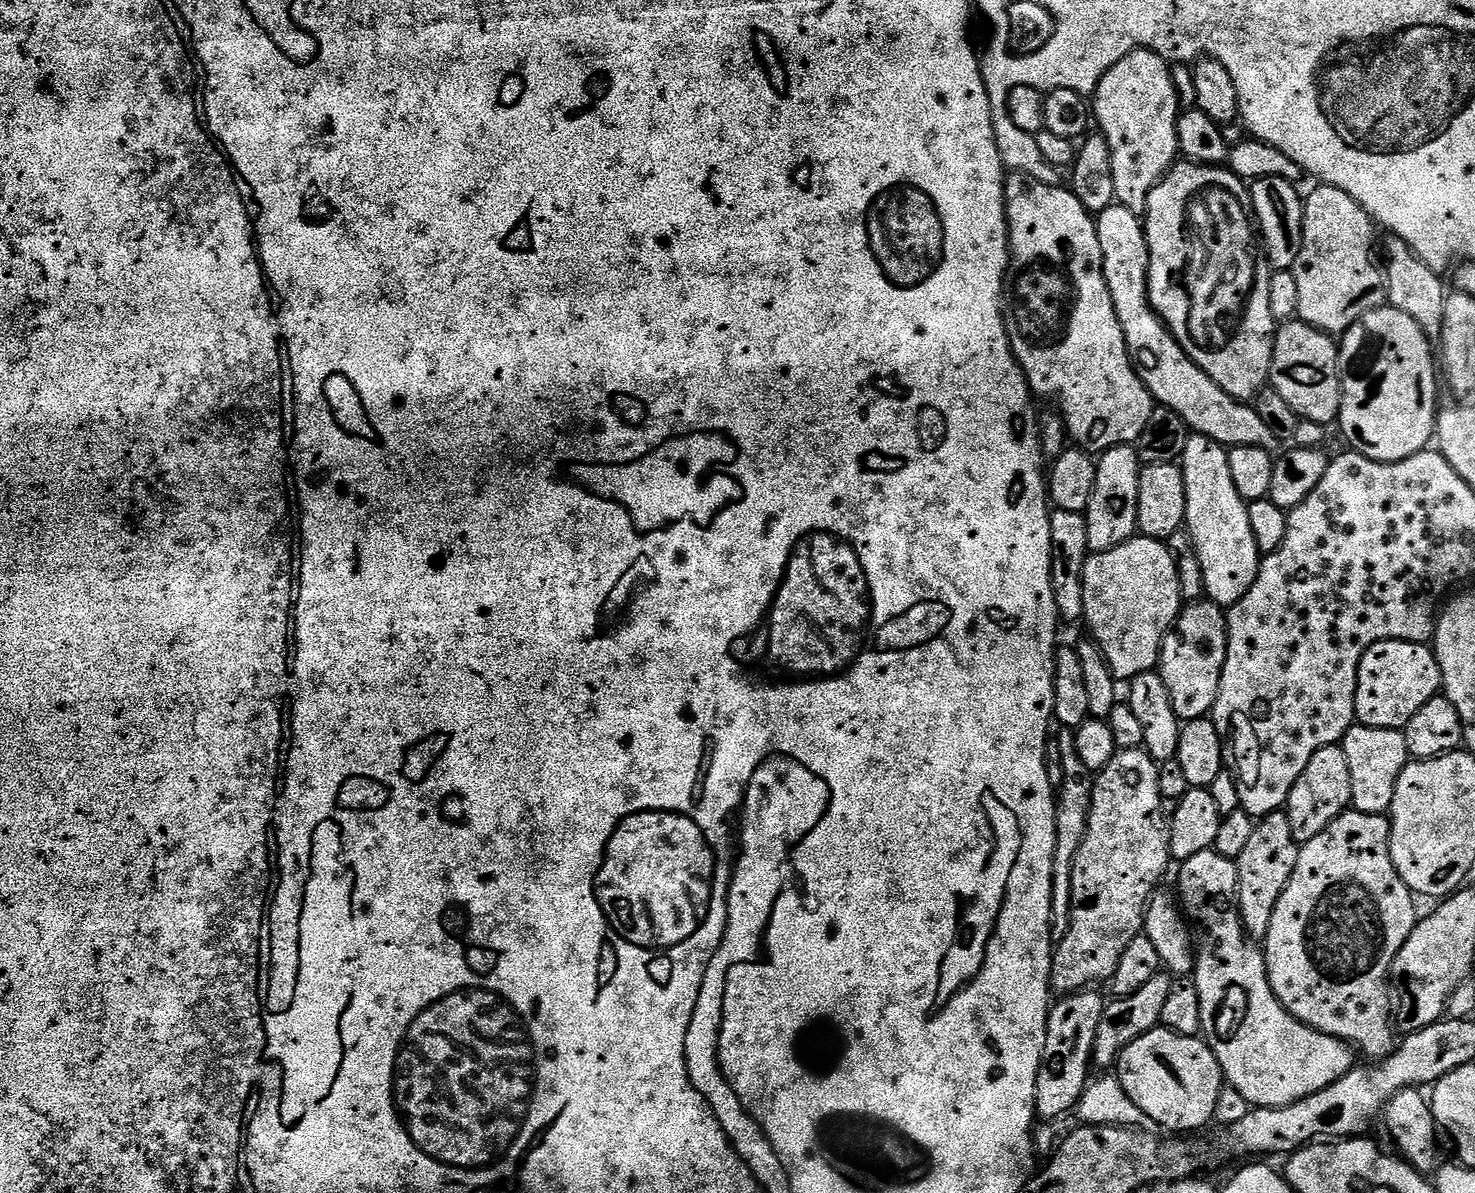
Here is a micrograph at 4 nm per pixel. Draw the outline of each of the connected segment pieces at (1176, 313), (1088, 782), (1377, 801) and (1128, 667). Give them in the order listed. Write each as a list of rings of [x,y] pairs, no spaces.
[[[1177,162],[1173,164],[1172,169],[1170,169],[1168,173],[1158,181],[1158,183],[1154,186],[1154,190],[1150,190],[1150,194],[1148,195],[1148,205],[1144,211],[1142,223],[1144,226],[1144,237],[1148,243],[1148,301],[1151,302],[1153,310],[1155,310],[1157,316],[1159,316],[1160,321],[1168,327],[1172,337],[1174,337],[1174,339],[1182,346],[1182,350],[1185,352],[1185,354],[1187,354],[1188,357],[1190,357],[1191,360],[1194,361],[1194,363],[1196,363],[1196,365],[1198,365],[1198,367],[1203,370],[1204,373],[1208,375],[1209,378],[1212,379],[1220,389],[1222,389],[1222,391],[1224,391],[1226,394],[1230,394],[1232,397],[1234,397],[1234,399],[1241,402],[1255,401],[1256,395],[1259,392],[1264,391],[1270,380],[1270,373],[1272,371],[1272,342],[1274,333],[1278,327],[1278,321],[1275,320],[1270,314],[1270,282],[1268,281],[1268,277],[1270,275],[1269,269],[1267,267],[1264,267],[1265,269],[1260,268],[1260,260],[1262,264],[1262,248],[1258,243],[1258,225],[1254,219],[1254,213],[1252,211],[1252,197],[1250,195],[1249,185],[1224,166],[1194,164],[1191,162]]]
[[[1068,730],[1060,734],[1056,742],[1062,754],[1064,775],[1056,797],[1056,845],[1052,871],[1052,939],[1056,942],[1064,937],[1068,929],[1072,909],[1072,863],[1086,838],[1094,783],[1093,773],[1088,772],[1086,766],[1082,766],[1082,758],[1078,758],[1075,735]]]
[[[1356,722],[1344,736],[1342,747],[1346,754],[1346,763],[1350,766],[1351,807],[1362,814],[1385,815],[1394,802],[1398,778],[1404,767],[1410,763],[1403,731],[1395,728],[1371,728]]]
[[[1135,535],[1132,539],[1122,542],[1122,546],[1118,546],[1114,550],[1106,550],[1105,552],[1093,552],[1089,555],[1088,561],[1084,563],[1084,618],[1083,623],[1088,624],[1088,628],[1092,631],[1091,639],[1100,648],[1100,652],[1106,658],[1108,668],[1113,676],[1120,682],[1131,682],[1136,676],[1140,676],[1144,672],[1153,671],[1160,662],[1160,648],[1164,644],[1164,637],[1172,631],[1172,625],[1175,624],[1177,616],[1182,611],[1182,597],[1180,594],[1180,579],[1178,578],[1178,570],[1176,569],[1177,557],[1172,556],[1172,552],[1168,549],[1169,545],[1162,540],[1155,540],[1149,536]]]

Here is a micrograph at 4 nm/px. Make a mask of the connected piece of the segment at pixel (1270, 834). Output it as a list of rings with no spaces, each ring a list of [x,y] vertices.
[[[1281,810],[1271,812],[1256,824],[1254,834],[1250,834],[1246,850],[1242,850],[1239,860],[1235,861],[1240,920],[1244,924],[1244,931],[1253,941],[1263,941],[1268,935],[1274,906],[1278,906],[1278,898],[1282,898],[1282,890],[1286,890],[1294,874],[1294,866],[1298,866],[1299,857],[1300,848],[1290,834],[1290,818],[1287,811]]]

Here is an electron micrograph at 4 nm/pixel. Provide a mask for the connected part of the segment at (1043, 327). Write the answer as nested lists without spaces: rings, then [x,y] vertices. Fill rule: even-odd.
[[[1013,172],[1004,182],[1004,213],[1008,219],[1008,274],[1004,285],[1006,303],[1003,305],[1004,325],[1008,331],[1008,341],[1012,347],[1012,353],[1016,364],[1024,372],[1024,377],[1033,397],[1044,400],[1056,400],[1055,407],[1063,416],[1067,428],[1067,435],[1075,447],[1084,449],[1089,454],[1099,454],[1108,448],[1116,448],[1120,444],[1129,446],[1139,441],[1142,430],[1146,430],[1146,422],[1150,422],[1150,414],[1154,407],[1152,395],[1148,388],[1140,380],[1132,366],[1132,359],[1128,356],[1128,347],[1122,334],[1122,326],[1118,322],[1118,314],[1114,310],[1114,302],[1110,298],[1110,290],[1106,286],[1104,277],[1104,259],[1102,258],[1102,246],[1098,242],[1096,233],[1096,221],[1091,212],[1084,208],[1082,202],[1067,187],[1042,184],[1032,177]]]

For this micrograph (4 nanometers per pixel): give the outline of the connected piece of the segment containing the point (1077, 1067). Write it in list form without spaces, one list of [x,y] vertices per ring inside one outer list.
[[[1099,991],[1073,992],[1071,996],[1057,999],[1057,1004],[1055,1001],[1051,1005],[1046,1030],[1046,1050],[1042,1054],[1036,1079],[1037,1117],[1045,1116],[1046,1119],[1052,1120],[1055,1116],[1071,1113],[1090,1083],[1088,1068],[1090,1069],[1092,1064],[1094,1038],[1106,1007],[1106,1000],[1096,992]]]

